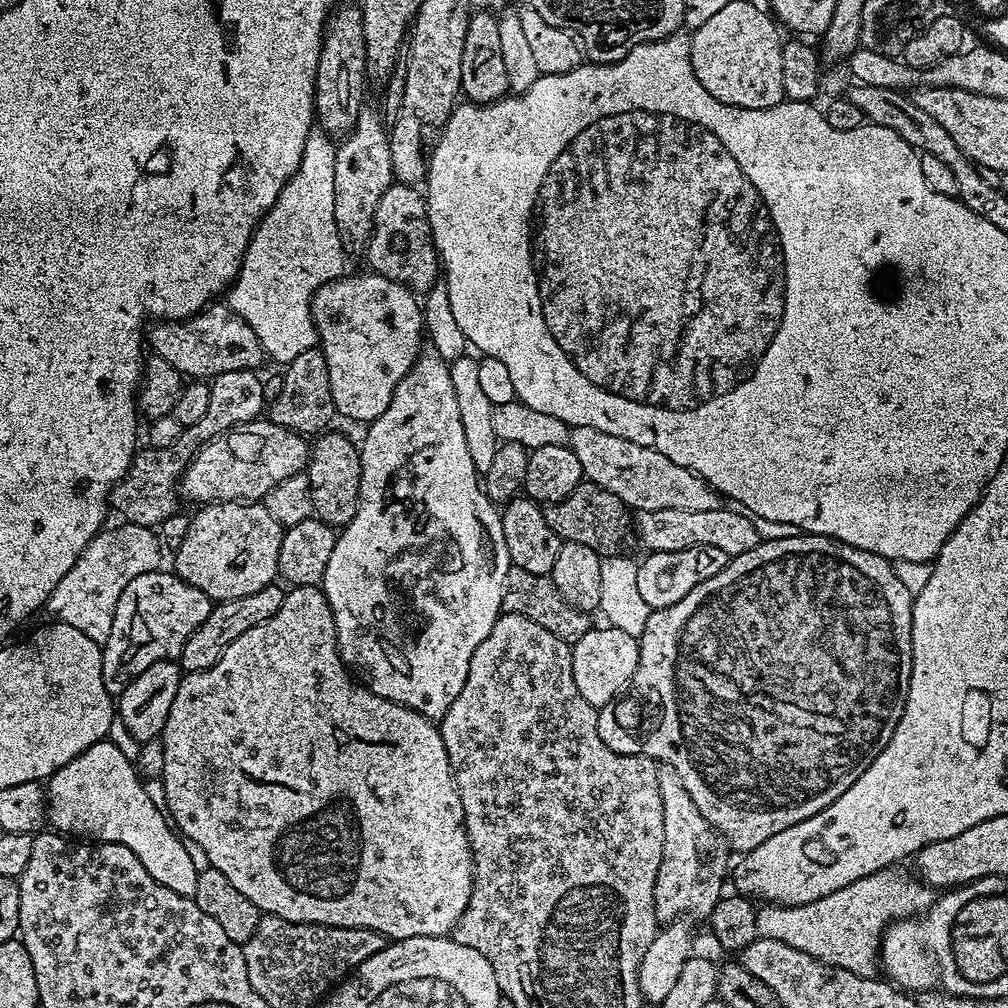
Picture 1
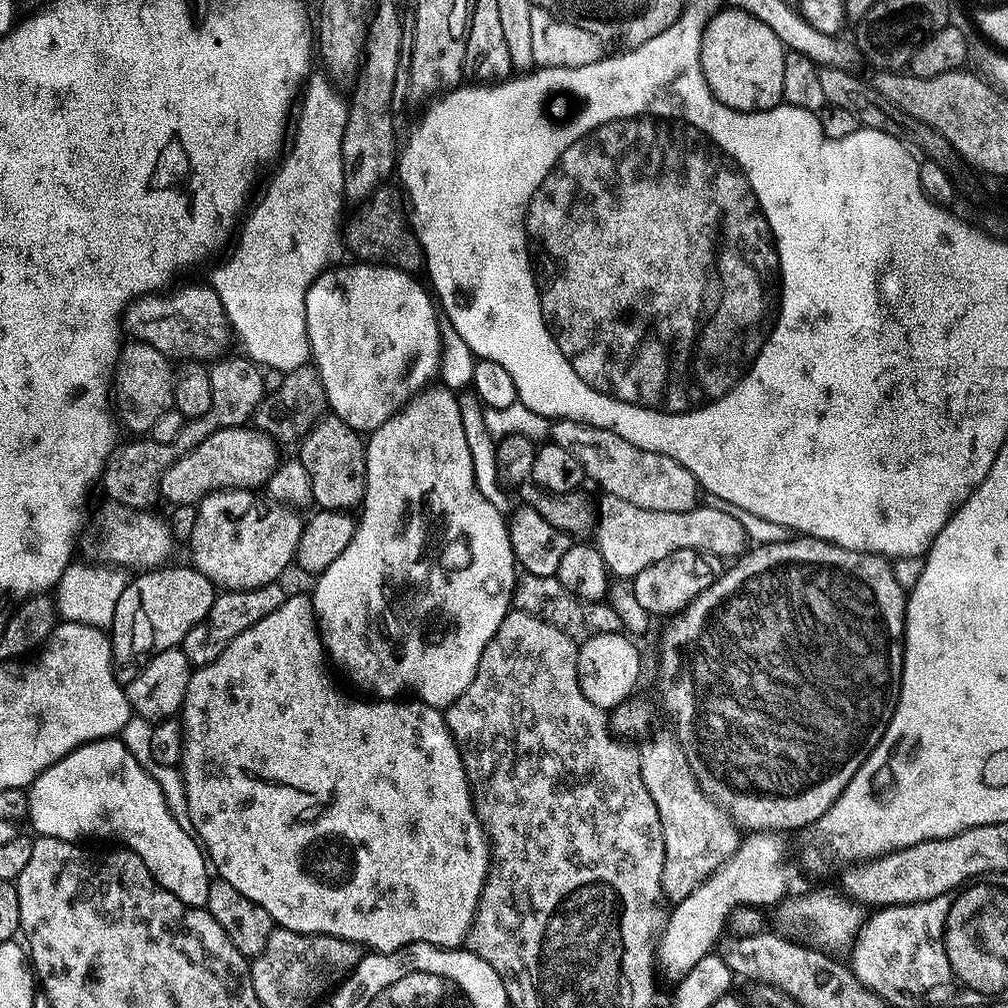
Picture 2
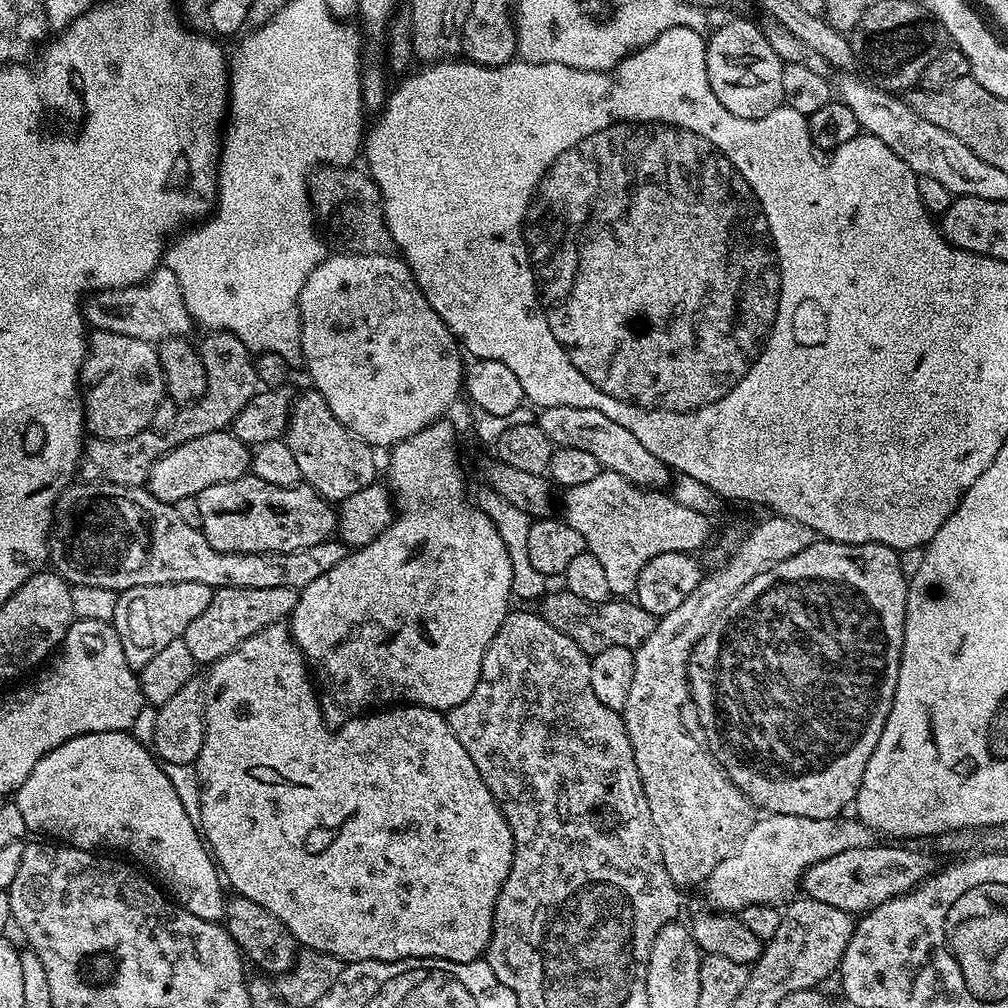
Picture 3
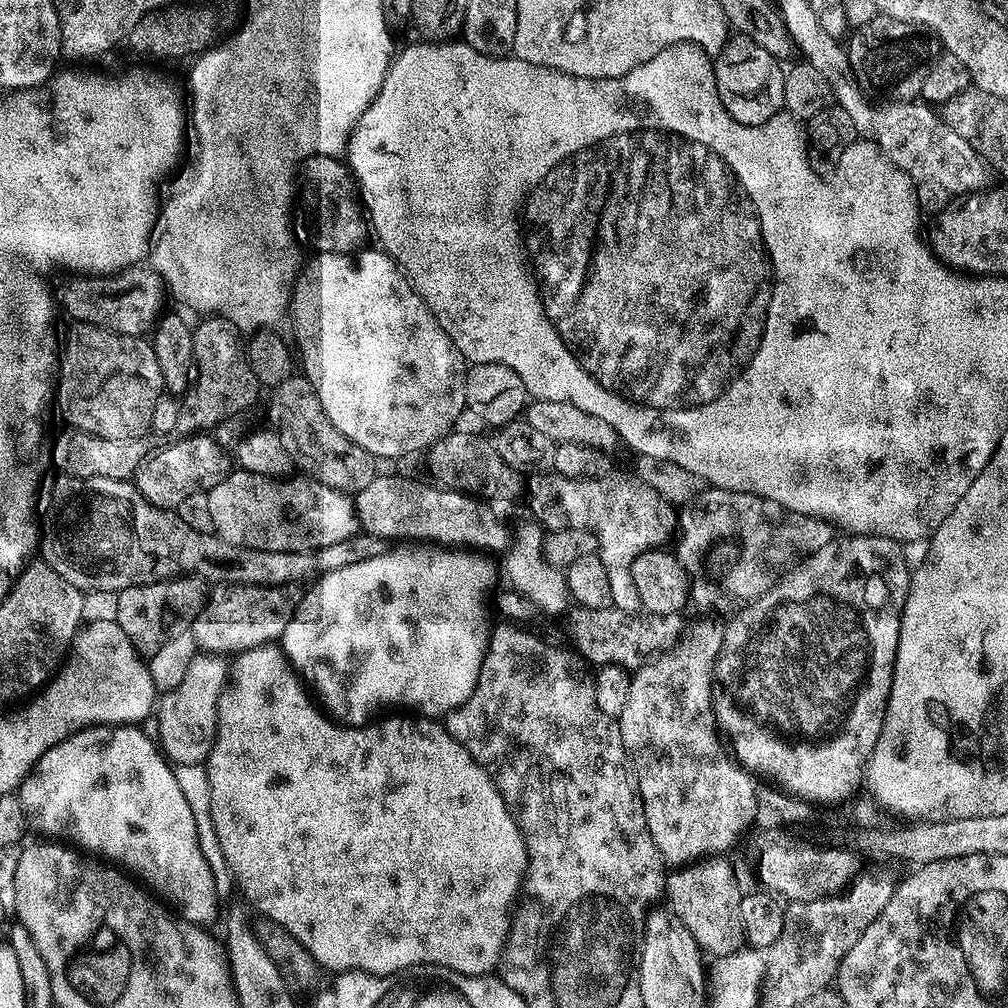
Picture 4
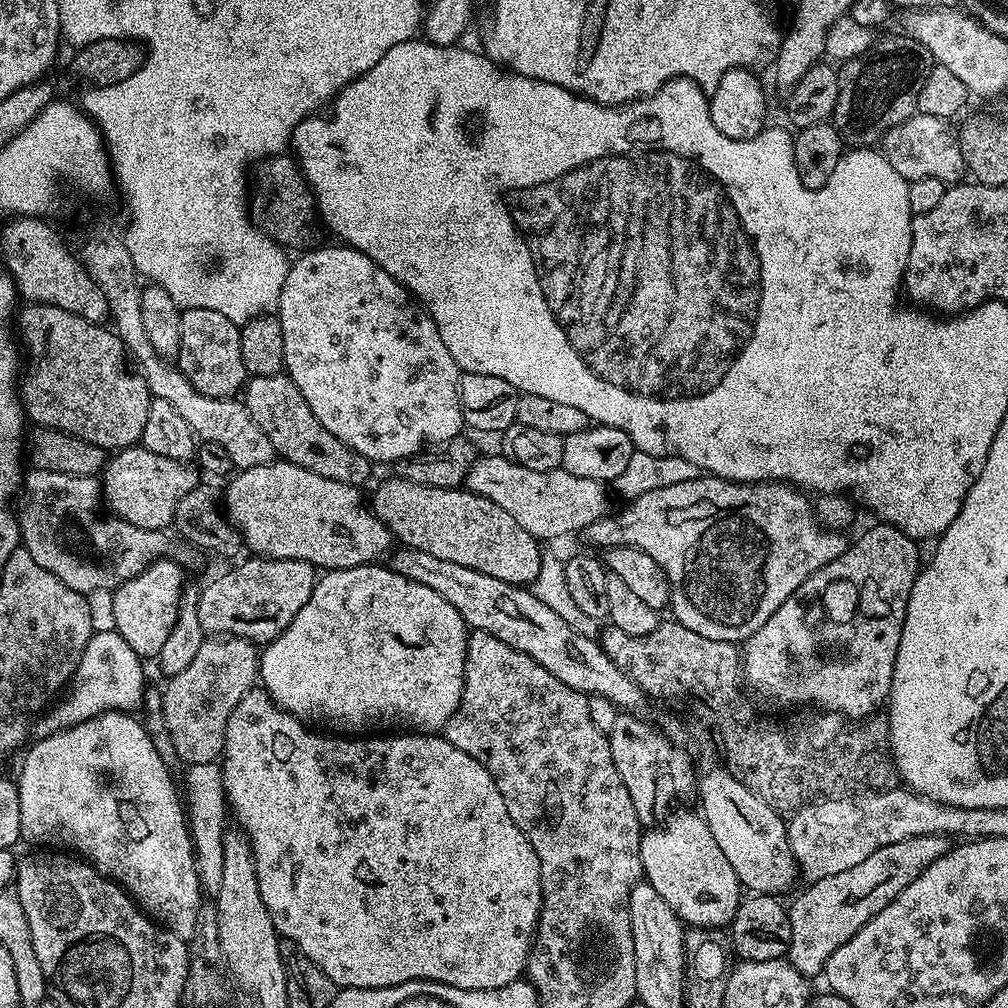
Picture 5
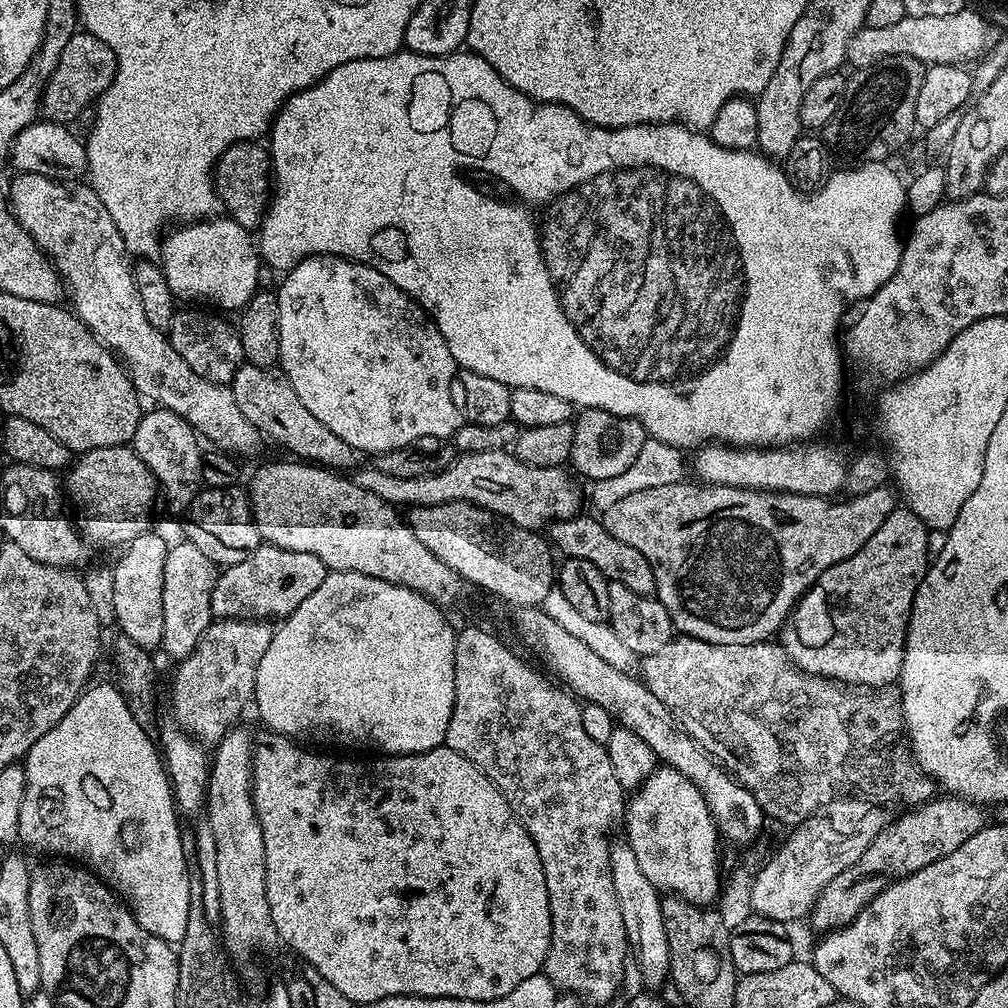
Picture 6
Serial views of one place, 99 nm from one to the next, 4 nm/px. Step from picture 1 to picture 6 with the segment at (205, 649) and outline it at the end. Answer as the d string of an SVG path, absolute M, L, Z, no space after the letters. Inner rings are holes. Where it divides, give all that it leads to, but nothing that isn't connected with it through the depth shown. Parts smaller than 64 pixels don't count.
M261 542L258 550L242 562L227 565L217 575L214 598L210 598L213 617L222 620L266 620L279 622L290 615L328 577L328 567L314 554L282 550L282 546Z

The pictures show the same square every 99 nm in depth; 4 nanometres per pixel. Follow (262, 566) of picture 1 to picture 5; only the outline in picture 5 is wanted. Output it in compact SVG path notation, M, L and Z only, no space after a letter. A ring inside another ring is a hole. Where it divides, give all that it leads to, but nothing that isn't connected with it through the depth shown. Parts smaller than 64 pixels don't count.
M279 458L266 466L241 468L228 481L228 489L222 492L222 507L231 520L232 527L240 533L241 541L247 547L249 544L256 551L253 553L257 557L269 560L290 558L310 562L317 570L335 570L371 564L380 558L376 556L385 551L384 556L393 547L392 533L372 513L371 507L366 503L366 496L360 493L363 491L355 484L322 478L322 474L314 474L314 470L306 470Z

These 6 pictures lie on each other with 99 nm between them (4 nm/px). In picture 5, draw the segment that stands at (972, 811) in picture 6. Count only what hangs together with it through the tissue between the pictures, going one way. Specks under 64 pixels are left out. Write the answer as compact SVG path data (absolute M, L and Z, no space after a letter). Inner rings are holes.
M922 834L922 838L906 838L906 842L882 846L882 850L874 850L870 858L858 862L858 866L850 866L850 870L842 870L842 874L830 874L830 878L811 881L808 889L793 904L787 905L792 927L786 957L788 963L806 978L819 977L830 954L834 954L838 946L850 942L850 938L854 938L878 910L894 902L894 898L898 898L898 894L902 894L926 866L947 854L949 847L949 837Z

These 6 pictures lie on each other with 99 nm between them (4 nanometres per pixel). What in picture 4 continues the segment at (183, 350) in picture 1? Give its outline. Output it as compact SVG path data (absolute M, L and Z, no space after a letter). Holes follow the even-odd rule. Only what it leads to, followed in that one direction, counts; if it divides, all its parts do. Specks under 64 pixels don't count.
M133 266L122 272L102 276L76 274L60 288L58 304L64 307L73 321L93 324L102 330L123 336L144 336L151 333L162 309L165 307L166 289L158 273L148 266ZM161 307L161 308L160 308Z

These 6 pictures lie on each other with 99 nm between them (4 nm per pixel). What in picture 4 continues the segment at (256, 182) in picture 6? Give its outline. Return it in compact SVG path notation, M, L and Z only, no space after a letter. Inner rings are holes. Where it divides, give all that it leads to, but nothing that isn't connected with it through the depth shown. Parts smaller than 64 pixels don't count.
M312 156L300 165L298 195L294 200L291 218L292 232L296 235L297 241L305 245L308 243L313 248L311 251L316 254L355 253L363 245L360 243L364 240L364 232L366 236L366 222L362 217L357 197L350 187L345 165L334 156Z

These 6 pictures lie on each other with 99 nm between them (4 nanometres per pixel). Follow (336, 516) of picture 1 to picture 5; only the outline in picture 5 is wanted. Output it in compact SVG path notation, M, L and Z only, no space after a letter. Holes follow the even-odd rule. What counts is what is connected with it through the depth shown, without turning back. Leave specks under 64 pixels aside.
M287 374L251 377L242 389L242 399L250 418L258 422L258 430L270 438L270 446L274 446L279 459L288 460L306 470L314 470L314 474L322 474L322 478L334 478L334 482L357 486L364 486L367 482L374 468L373 461L346 446L346 442L334 438L334 434L330 434L330 430L326 430L326 426L314 418L314 410L306 406L302 390L294 386Z

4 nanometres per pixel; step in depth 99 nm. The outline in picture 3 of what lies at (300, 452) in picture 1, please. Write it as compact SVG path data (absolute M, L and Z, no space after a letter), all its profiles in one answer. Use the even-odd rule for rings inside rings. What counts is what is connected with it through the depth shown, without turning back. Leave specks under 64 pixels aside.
M231 431L202 434L174 450L170 450L154 466L148 475L147 489L162 502L176 504L182 498L197 497L206 486L218 486L218 482L234 482L249 475L250 448Z

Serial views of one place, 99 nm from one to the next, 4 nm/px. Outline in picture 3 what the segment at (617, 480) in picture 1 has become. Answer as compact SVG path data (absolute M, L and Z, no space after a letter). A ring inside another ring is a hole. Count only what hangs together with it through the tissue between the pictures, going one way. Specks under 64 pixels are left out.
M550 406L539 409L538 423L542 434L546 434L546 438L550 438L557 448L587 450L598 458L601 469L622 474L622 478L637 484L639 488L664 490L669 487L668 465L654 458L654 454L650 454L650 450L646 450L646 446L642 446L642 442L638 442L630 430L626 430L626 426L618 426L618 422L606 418L606 414L598 410L586 410L582 406Z

